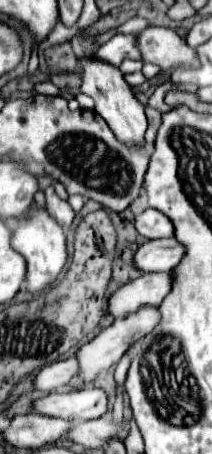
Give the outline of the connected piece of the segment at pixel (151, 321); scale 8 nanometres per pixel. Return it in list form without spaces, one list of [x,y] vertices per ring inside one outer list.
[[[145,305],[145,307],[137,309],[135,313],[123,317],[123,319],[115,319],[111,327],[103,329],[93,341],[85,343],[85,345],[75,353],[75,357],[79,359],[79,365],[81,365],[81,377],[73,383],[73,387],[75,387],[75,389],[83,389],[83,387],[87,387],[87,385],[97,377],[99,371],[117,365],[117,361],[125,355],[125,351],[127,351],[133,343],[137,343],[141,337],[149,335],[149,333],[157,327],[159,321],[161,321],[161,311],[159,311],[157,305]]]

